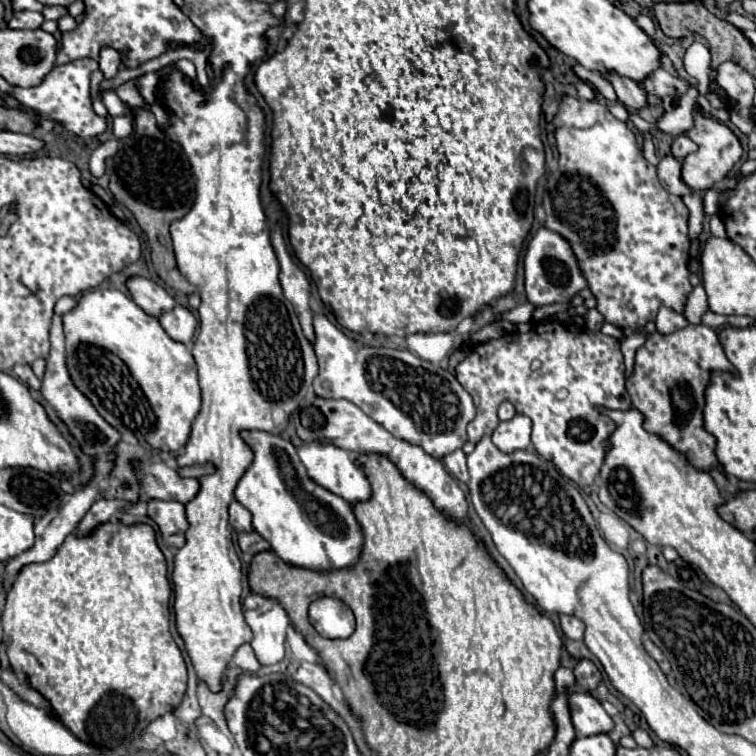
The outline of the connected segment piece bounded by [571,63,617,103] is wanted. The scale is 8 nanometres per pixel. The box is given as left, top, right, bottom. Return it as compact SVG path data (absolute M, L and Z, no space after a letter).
M575 63L573 67L573 73L581 79L581 81L585 81L585 83L589 83L603 99L607 99L607 101L611 101L611 103L617 103L617 95L615 95L615 89L613 89L613 85L609 83L609 79L607 77L603 77L603 75L599 75L599 73L595 73L595 71L589 71L589 69L585 69L585 67L581 67L579 63Z

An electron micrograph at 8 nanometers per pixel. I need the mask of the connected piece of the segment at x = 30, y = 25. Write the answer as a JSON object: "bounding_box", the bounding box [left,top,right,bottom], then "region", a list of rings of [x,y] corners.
{"bounding_box":[7,11,43,29],"region":[[[19,11],[13,15],[13,19],[7,23],[9,29],[39,29],[43,23],[43,15],[35,11]]]}

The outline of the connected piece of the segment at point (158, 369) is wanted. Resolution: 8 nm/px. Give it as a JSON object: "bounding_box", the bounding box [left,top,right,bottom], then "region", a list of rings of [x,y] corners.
{"bounding_box":[63,289,201,451],"region":[[[89,289],[77,299],[77,307],[63,315],[67,369],[73,385],[93,403],[95,411],[121,435],[139,435],[157,449],[181,451],[187,443],[191,423],[201,407],[197,365],[187,345],[171,339],[159,319],[145,313],[119,289]]]}

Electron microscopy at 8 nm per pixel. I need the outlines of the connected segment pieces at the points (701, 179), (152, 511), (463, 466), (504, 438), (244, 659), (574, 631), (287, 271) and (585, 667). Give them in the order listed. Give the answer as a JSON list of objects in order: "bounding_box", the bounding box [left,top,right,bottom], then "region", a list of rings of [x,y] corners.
[{"bounding_box":[681,111,743,191],"region":[[[695,111],[695,125],[691,131],[687,131],[687,135],[699,145],[699,149],[683,159],[683,169],[681,169],[683,181],[693,191],[711,189],[715,183],[723,181],[727,177],[727,173],[733,169],[733,165],[739,161],[739,157],[743,153],[739,139],[733,135],[733,131],[729,127],[725,127],[723,123],[715,121],[713,117],[707,117],[699,111]]]},{"bounding_box":[147,499,189,549],"region":[[[149,499],[147,501],[147,515],[159,525],[165,545],[175,547],[175,549],[185,545],[185,531],[189,527],[189,523],[185,519],[185,505],[183,503]]]},{"bounding_box":[443,449,469,483],"region":[[[457,449],[457,451],[449,453],[449,455],[445,455],[445,457],[443,457],[443,463],[445,463],[445,467],[449,469],[449,473],[451,473],[453,477],[457,477],[457,479],[463,481],[463,483],[469,481],[467,461],[465,461],[465,453],[463,453],[463,449]]]},{"bounding_box":[493,415,531,453],"region":[[[515,415],[513,419],[501,421],[497,425],[497,429],[493,431],[493,443],[505,453],[511,453],[517,449],[529,449],[531,447],[529,435],[531,435],[529,417]]]},{"bounding_box":[233,643,259,673],"region":[[[243,643],[243,645],[235,651],[233,663],[239,665],[241,669],[249,671],[249,673],[255,673],[255,671],[259,669],[259,661],[257,661],[257,657],[255,657],[255,653],[253,653],[253,649],[251,649],[249,643]]]},{"bounding_box":[561,615,585,639],"region":[[[561,615],[561,629],[565,633],[565,637],[569,639],[583,639],[583,633],[585,633],[585,625],[581,619],[577,617],[571,617],[571,615]]]},{"bounding_box":[271,223,315,341],"region":[[[275,223],[275,227],[271,229],[271,243],[277,253],[279,267],[281,267],[279,283],[283,287],[283,295],[293,303],[305,337],[309,337],[309,341],[313,341],[315,335],[313,335],[313,323],[311,323],[313,319],[311,319],[311,307],[309,307],[309,281],[307,281],[305,273],[295,265],[295,261],[291,259],[287,247],[285,247],[281,223]]]},{"bounding_box":[575,659,601,693],"region":[[[581,659],[577,665],[575,665],[575,679],[581,687],[589,689],[591,693],[597,689],[597,685],[601,683],[601,671],[595,667],[593,661],[589,659]]]}]

